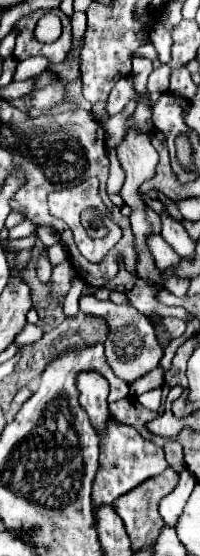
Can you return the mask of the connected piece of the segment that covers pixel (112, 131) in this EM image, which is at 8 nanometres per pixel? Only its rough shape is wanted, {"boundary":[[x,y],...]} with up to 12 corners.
{"boundary":[[131,101],[119,115],[105,121],[107,147],[115,149],[125,135],[125,119],[133,113]]}

